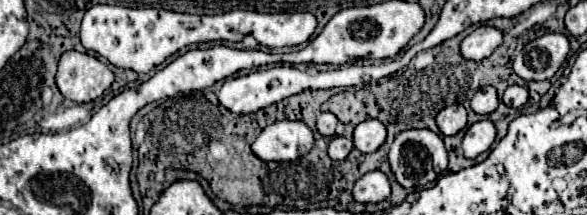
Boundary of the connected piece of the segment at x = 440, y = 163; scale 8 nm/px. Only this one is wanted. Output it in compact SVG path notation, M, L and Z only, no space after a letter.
M406 129L406 131L398 133L394 137L394 143L390 145L388 159L390 159L390 167L392 167L392 173L396 175L398 183L408 189L426 187L428 183L438 179L440 173L448 165L448 153L446 153L444 141L440 139L438 133L434 133L430 129Z

